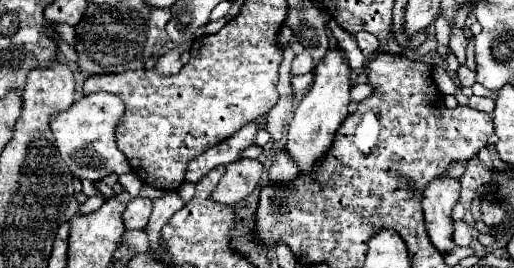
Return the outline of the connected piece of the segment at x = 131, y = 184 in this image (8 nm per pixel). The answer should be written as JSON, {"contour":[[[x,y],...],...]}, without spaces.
{"contour":[[[125,174],[119,178],[119,182],[125,186],[125,190],[131,194],[131,196],[137,196],[139,190],[141,190],[141,180],[135,176],[135,174]]]}

